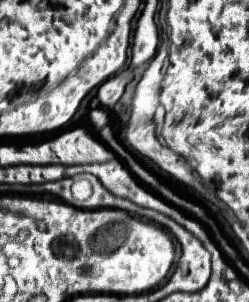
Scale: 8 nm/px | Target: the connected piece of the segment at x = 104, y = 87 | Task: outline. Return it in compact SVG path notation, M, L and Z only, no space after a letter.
M113 76L113 78L105 80L105 82L99 86L97 98L99 98L99 102L101 102L103 106L109 106L109 108L111 108L111 106L121 98L123 90L125 90L125 80L123 80L123 76Z

